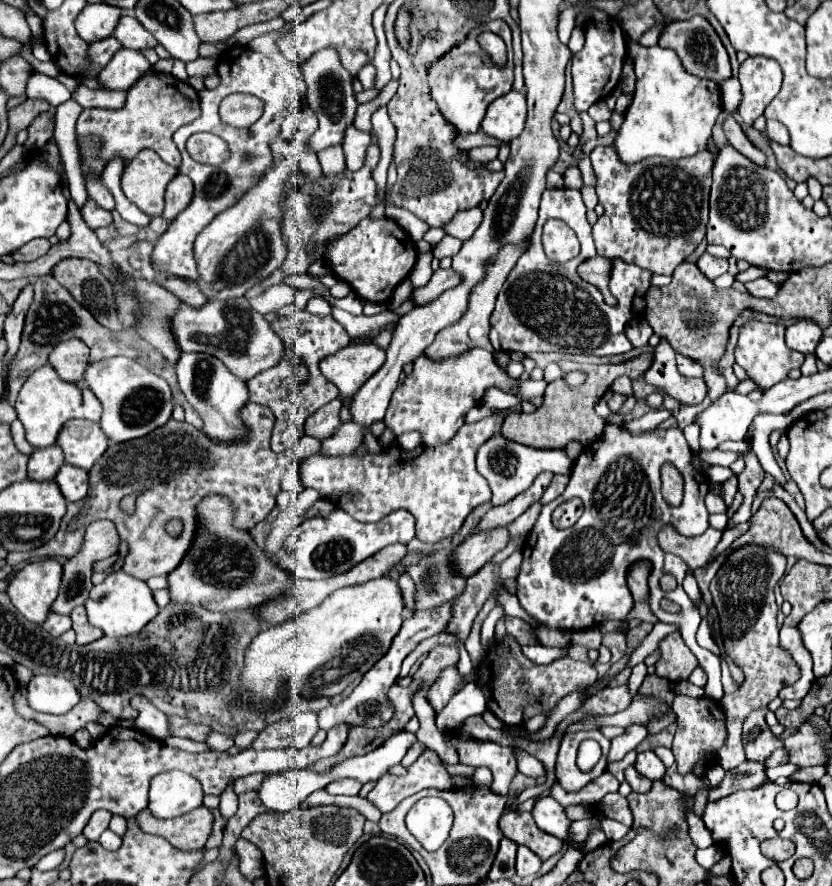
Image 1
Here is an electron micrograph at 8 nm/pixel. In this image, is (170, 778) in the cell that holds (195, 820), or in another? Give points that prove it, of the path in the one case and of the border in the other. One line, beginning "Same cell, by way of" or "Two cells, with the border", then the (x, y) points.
Two cells, with the border (148, 808), (151, 811), (151, 816), (164, 820), (185, 815), (201, 807), (203, 804)

